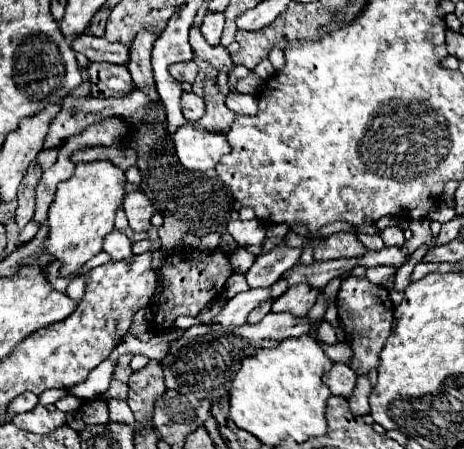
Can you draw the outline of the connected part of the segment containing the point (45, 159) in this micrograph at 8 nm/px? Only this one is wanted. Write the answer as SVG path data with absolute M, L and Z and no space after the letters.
M54 148L54 150L42 150L42 152L36 156L36 162L38 162L38 166L40 166L42 170L48 170L48 168L54 164L56 152L58 152L58 148Z

